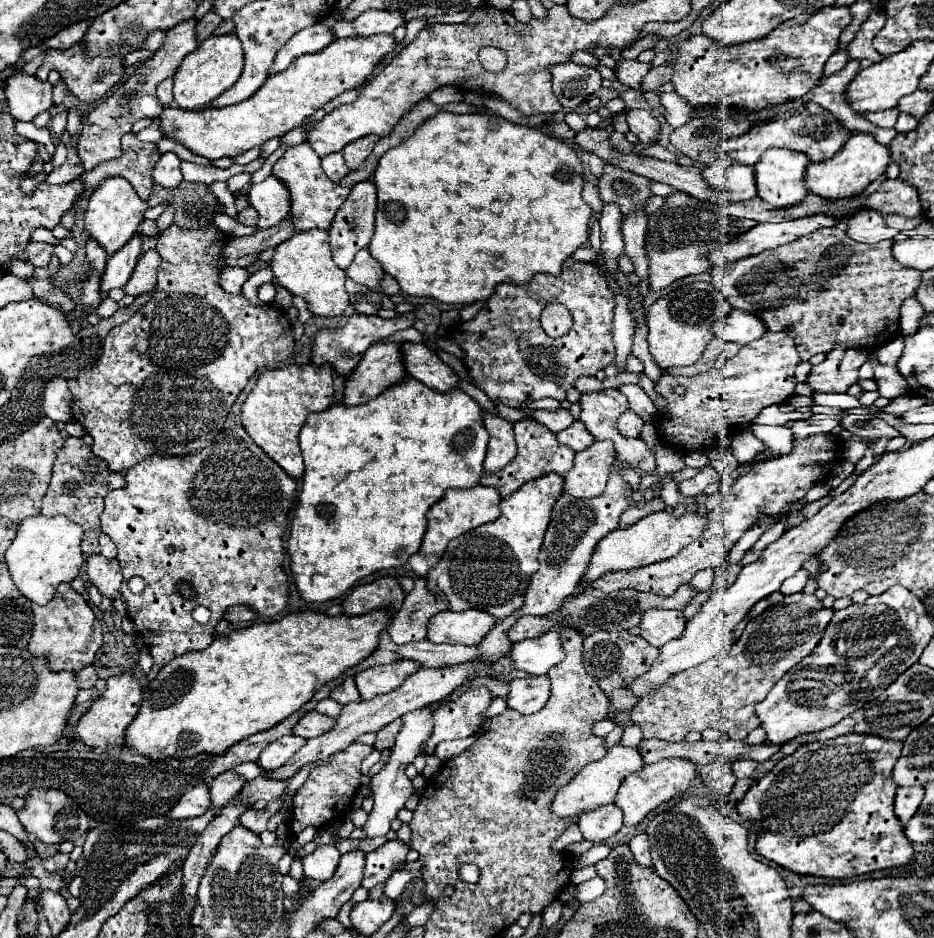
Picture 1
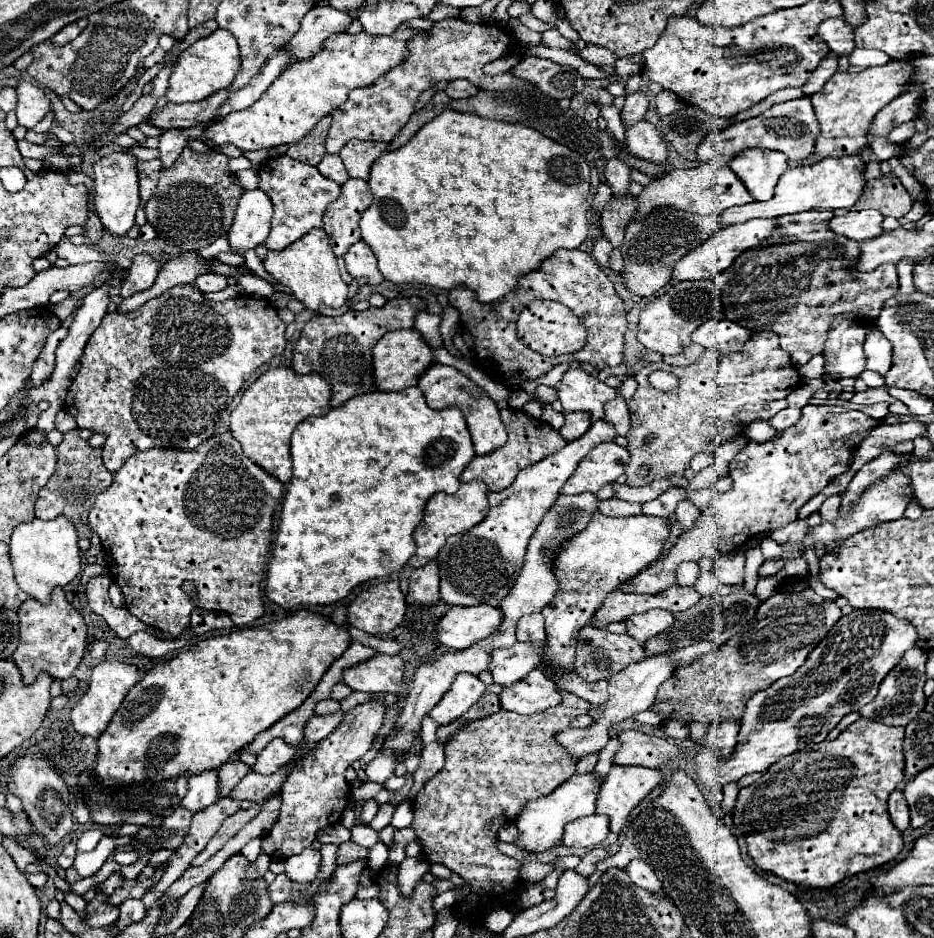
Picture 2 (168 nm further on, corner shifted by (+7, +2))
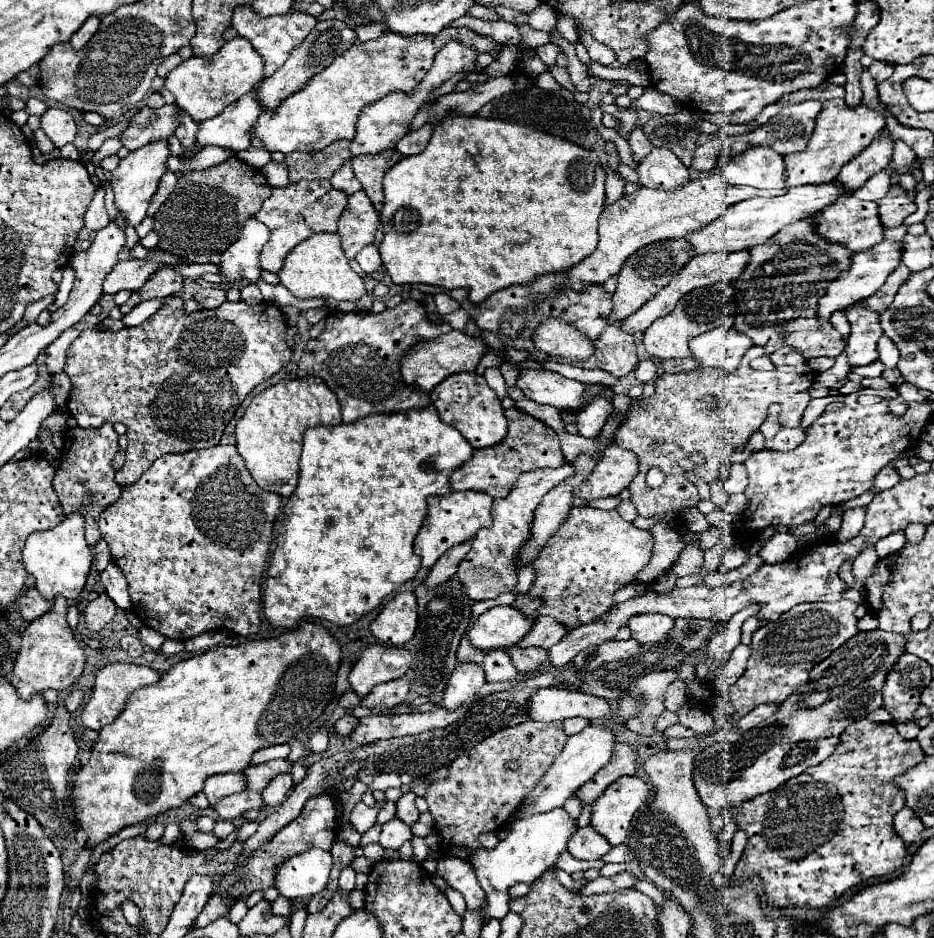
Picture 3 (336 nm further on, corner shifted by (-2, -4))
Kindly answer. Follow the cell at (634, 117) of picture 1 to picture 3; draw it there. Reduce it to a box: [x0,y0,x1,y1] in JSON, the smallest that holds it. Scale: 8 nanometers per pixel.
[636,147,690,189]

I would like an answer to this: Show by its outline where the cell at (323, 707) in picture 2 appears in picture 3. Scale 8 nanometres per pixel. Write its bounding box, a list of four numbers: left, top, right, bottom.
[334,715,358,737]

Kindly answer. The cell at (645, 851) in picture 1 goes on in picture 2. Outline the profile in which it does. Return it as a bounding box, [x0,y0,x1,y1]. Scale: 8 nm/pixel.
[625,859,665,895]

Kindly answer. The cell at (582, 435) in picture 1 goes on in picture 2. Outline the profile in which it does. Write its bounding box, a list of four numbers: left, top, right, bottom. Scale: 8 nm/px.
[559,411,591,441]

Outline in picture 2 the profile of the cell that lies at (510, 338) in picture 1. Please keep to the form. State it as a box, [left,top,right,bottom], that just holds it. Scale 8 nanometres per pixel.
[449,249,627,379]

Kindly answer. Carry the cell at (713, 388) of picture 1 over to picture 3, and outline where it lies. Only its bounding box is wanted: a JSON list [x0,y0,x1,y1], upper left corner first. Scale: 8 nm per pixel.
[614,347,816,583]

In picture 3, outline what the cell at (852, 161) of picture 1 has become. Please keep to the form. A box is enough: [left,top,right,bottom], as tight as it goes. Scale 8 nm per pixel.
[686,183,848,253]

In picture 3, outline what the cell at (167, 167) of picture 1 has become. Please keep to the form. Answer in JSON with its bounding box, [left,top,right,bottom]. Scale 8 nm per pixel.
[174,111,198,155]

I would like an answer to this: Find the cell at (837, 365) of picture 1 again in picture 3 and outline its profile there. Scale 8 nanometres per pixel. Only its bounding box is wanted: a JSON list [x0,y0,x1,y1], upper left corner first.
[846,307,882,367]

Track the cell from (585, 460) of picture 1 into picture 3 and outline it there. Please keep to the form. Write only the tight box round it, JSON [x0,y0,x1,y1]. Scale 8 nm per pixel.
[574,443,638,501]

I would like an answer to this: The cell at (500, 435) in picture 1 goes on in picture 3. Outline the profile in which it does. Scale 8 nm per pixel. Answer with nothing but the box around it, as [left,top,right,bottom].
[430,373,508,449]

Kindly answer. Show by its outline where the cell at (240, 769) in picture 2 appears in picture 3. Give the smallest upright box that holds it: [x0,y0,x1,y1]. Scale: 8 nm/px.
[244,759,292,791]

